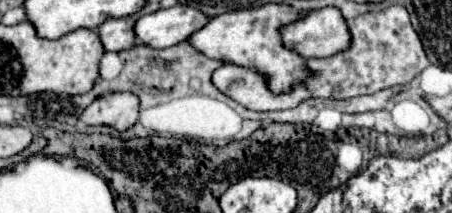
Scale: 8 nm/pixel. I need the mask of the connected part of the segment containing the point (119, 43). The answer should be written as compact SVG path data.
M111 18L107 22L103 22L103 26L99 26L97 34L101 36L101 42L105 46L107 52L121 52L121 50L129 50L137 44L137 36L135 36L135 28L133 24L129 24L123 18Z

